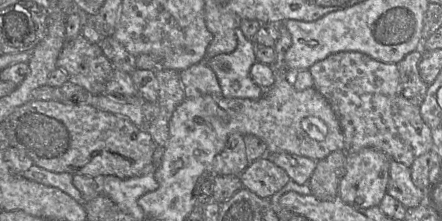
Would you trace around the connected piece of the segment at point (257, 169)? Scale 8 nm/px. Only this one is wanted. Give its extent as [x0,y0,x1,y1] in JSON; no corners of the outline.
[240,155,290,199]

